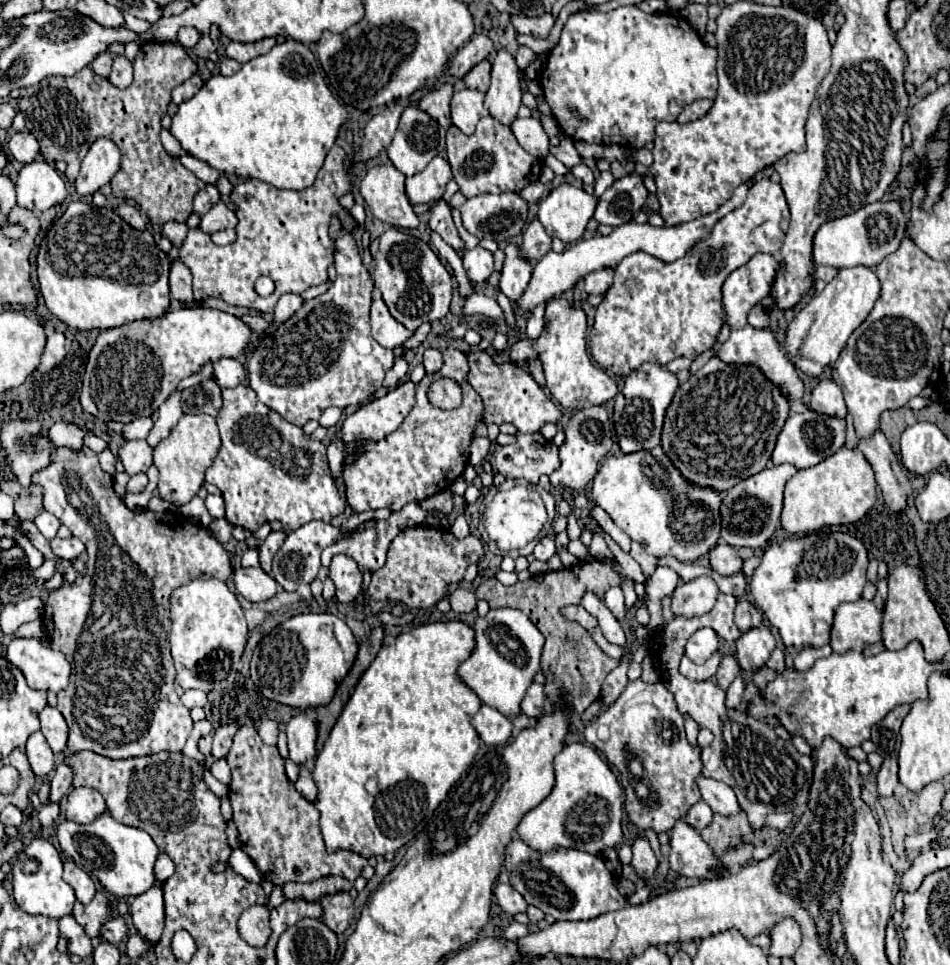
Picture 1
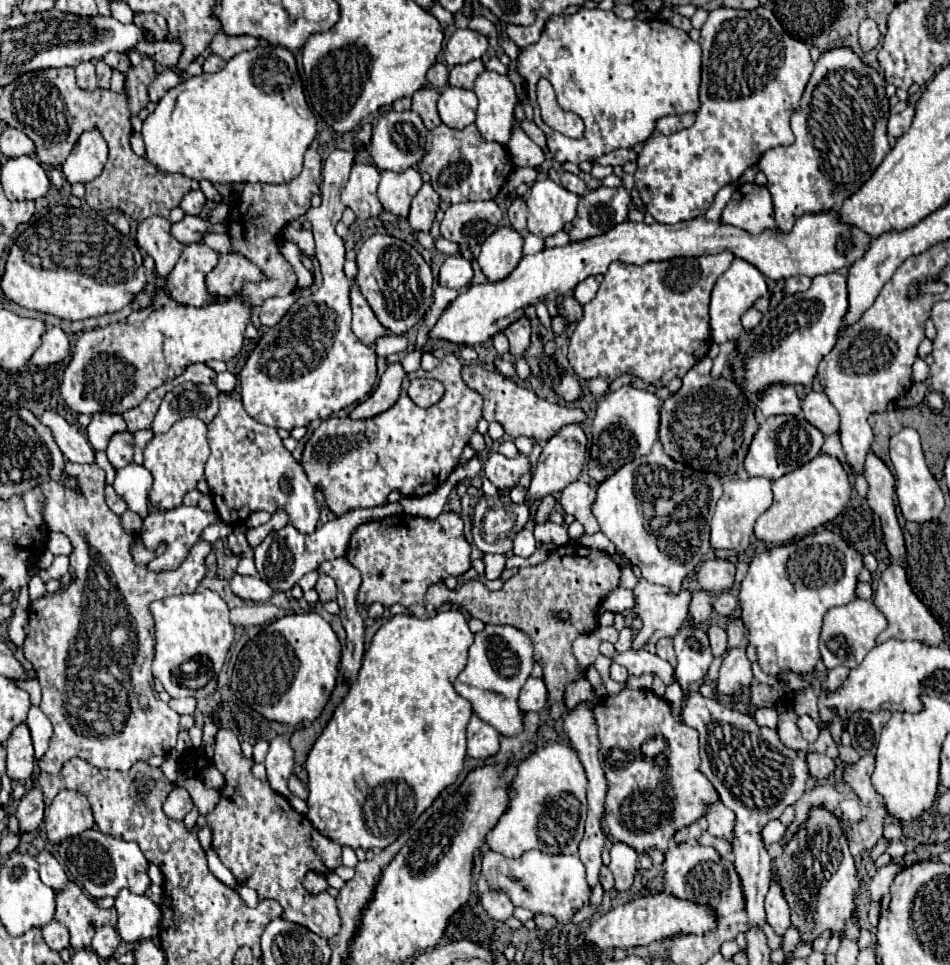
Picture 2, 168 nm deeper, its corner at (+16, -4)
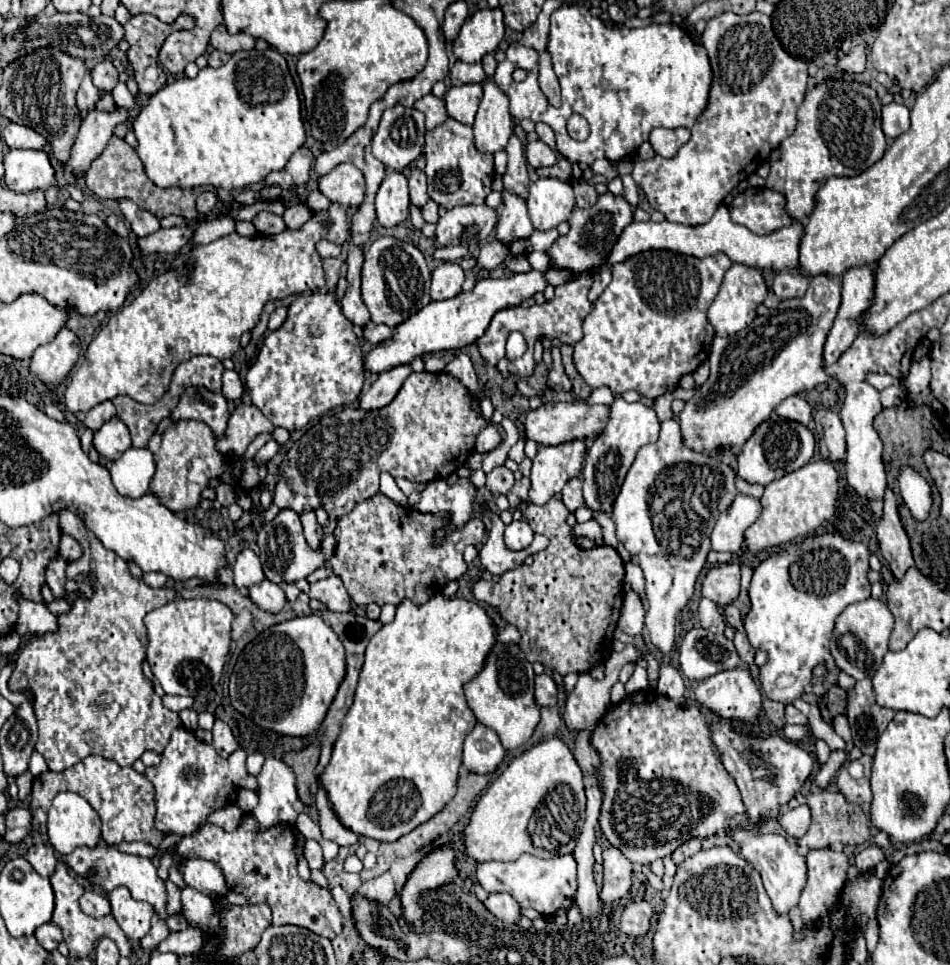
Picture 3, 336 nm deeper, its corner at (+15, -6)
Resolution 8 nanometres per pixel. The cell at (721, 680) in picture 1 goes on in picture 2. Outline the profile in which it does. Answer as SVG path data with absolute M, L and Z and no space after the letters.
M710 623L708 625L708 637L710 637L712 653L722 655L726 651L726 631L724 631L724 627L720 627L716 623Z

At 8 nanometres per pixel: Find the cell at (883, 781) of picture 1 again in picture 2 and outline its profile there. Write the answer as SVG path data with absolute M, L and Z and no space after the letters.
M864 755L864 757L860 757L858 763L846 765L844 773L842 773L842 779L852 787L852 791L860 797L860 801L864 805L868 805L876 797L876 789L870 783L872 771L874 771L874 757Z

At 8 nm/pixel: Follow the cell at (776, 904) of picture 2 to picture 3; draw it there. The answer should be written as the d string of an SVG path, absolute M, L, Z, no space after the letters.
M743 827L729 829L727 835L739 845L738 855L743 857L745 861L749 861L759 871L763 885L767 889L767 895L773 903L773 909L779 915L785 915L793 907L797 907L801 889L807 879L805 857L797 851L797 847L793 843L789 843L783 835L763 835L761 831L747 831Z

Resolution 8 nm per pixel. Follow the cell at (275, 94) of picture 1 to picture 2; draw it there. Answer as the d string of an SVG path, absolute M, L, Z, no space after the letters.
M270 45L268 47L256 47L252 51L238 53L218 73L202 73L198 77L188 77L178 87L170 89L156 103L156 109L148 115L148 119L142 125L142 139L144 139L144 145L146 145L146 159L158 171L162 171L162 173L180 173L180 175L186 175L186 177L196 179L196 181L208 179L212 183L288 183L296 175L300 175L302 155L310 147L314 137L316 137L316 117L312 115L312 111L310 111L308 103L306 103L306 97L304 97L304 91L302 91L302 81L300 81L298 67L296 67L296 59L294 59L292 51L288 51L286 47L280 47L280 45L278 47L270 47Z

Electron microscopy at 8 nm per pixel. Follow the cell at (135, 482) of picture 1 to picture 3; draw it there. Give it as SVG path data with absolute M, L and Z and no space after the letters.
M131 447L117 459L111 469L111 479L115 489L131 499L139 499L149 493L149 483L155 475L155 461L149 449Z

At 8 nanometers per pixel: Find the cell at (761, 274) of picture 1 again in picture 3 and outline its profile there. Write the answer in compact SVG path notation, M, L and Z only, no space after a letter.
M733 263L731 269L725 273L721 289L719 289L713 305L709 307L709 313L707 313L709 323L713 325L715 333L719 337L731 337L737 331L749 327L749 323L753 323L753 319L757 317L755 309L757 309L757 305L763 303L765 295L767 295L767 285L765 285L761 271L755 267L741 265L741 263Z

